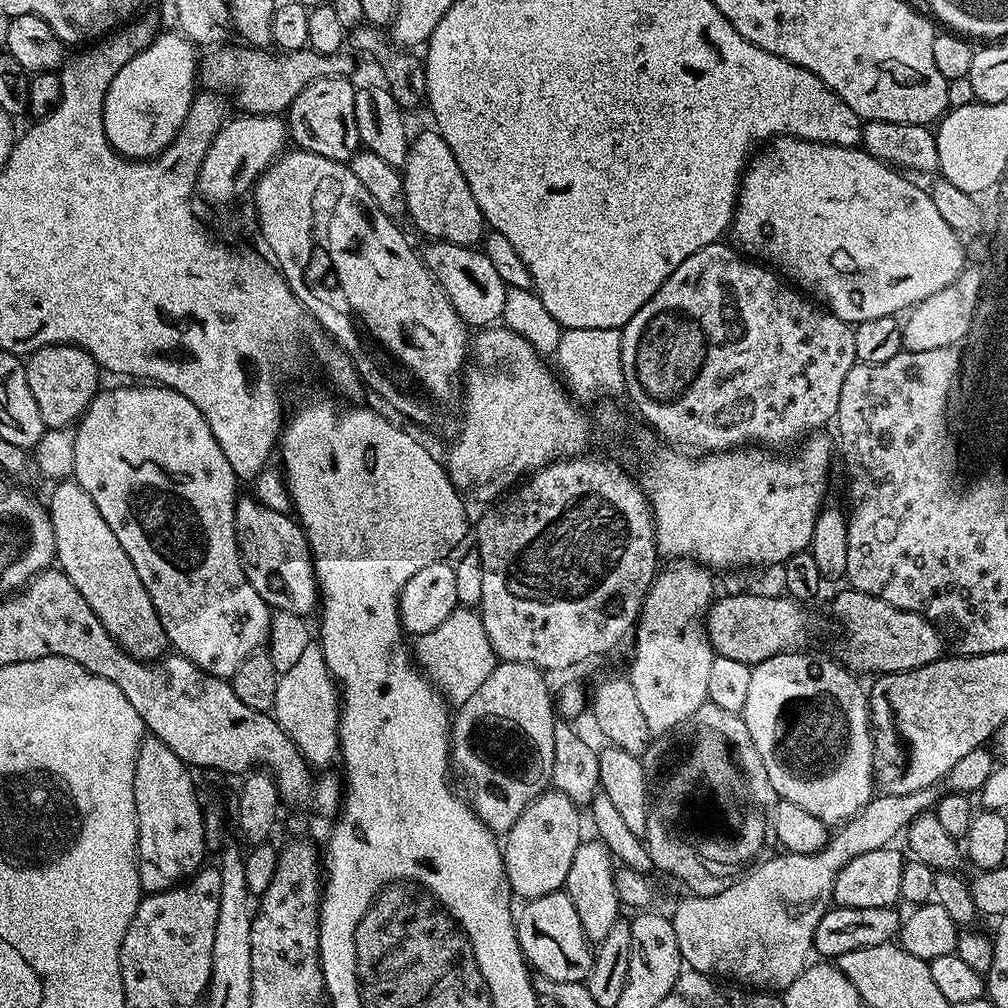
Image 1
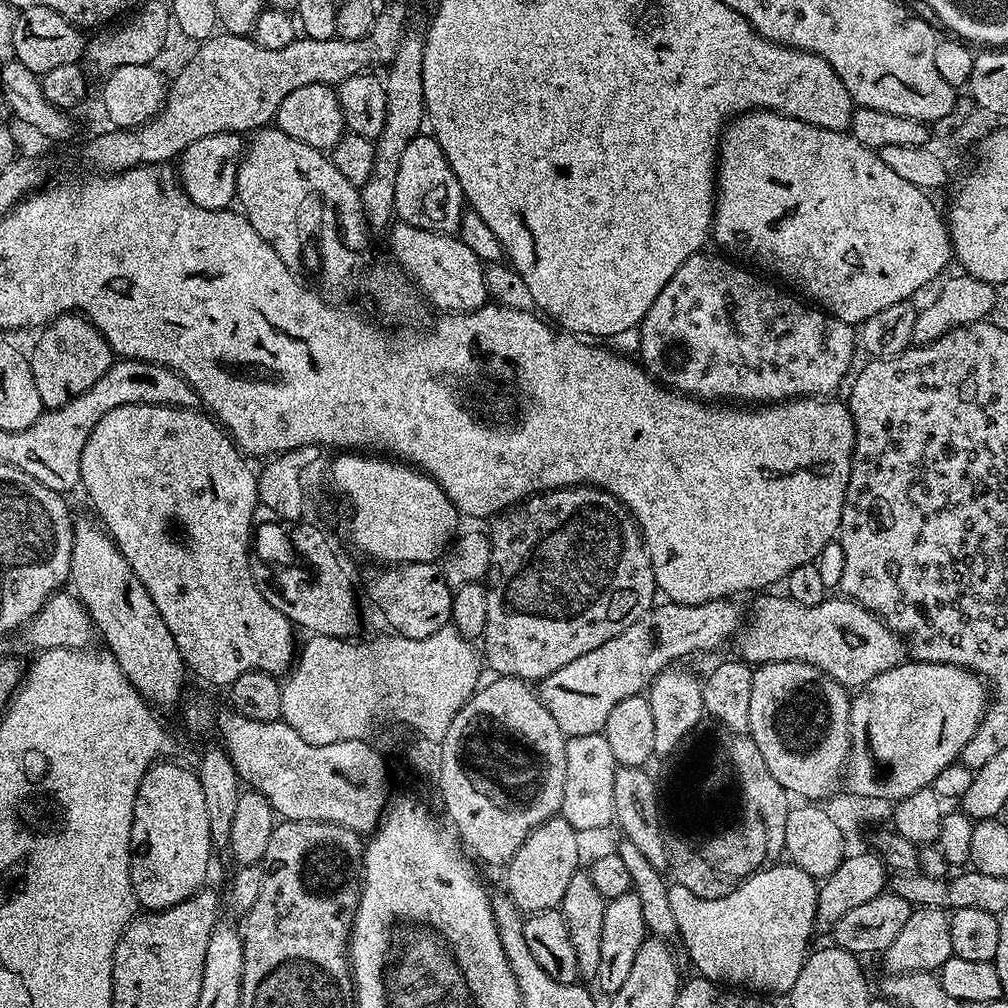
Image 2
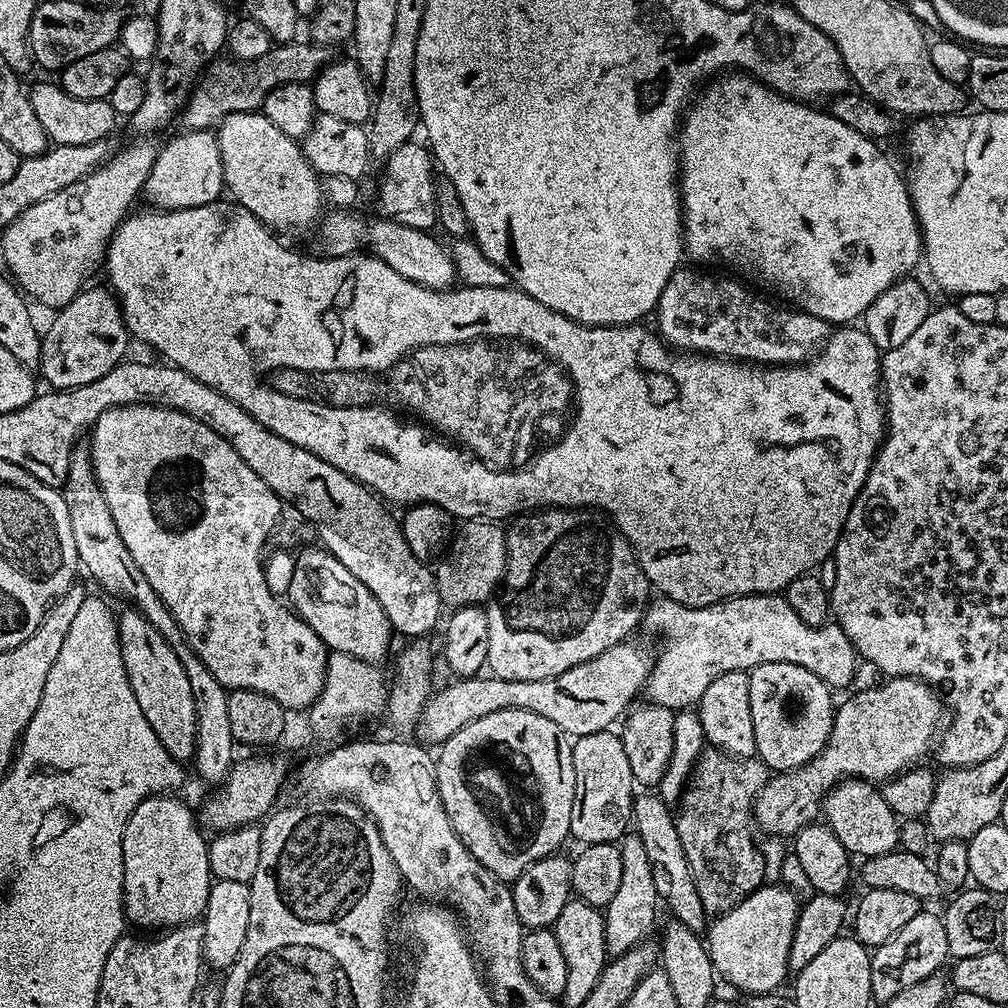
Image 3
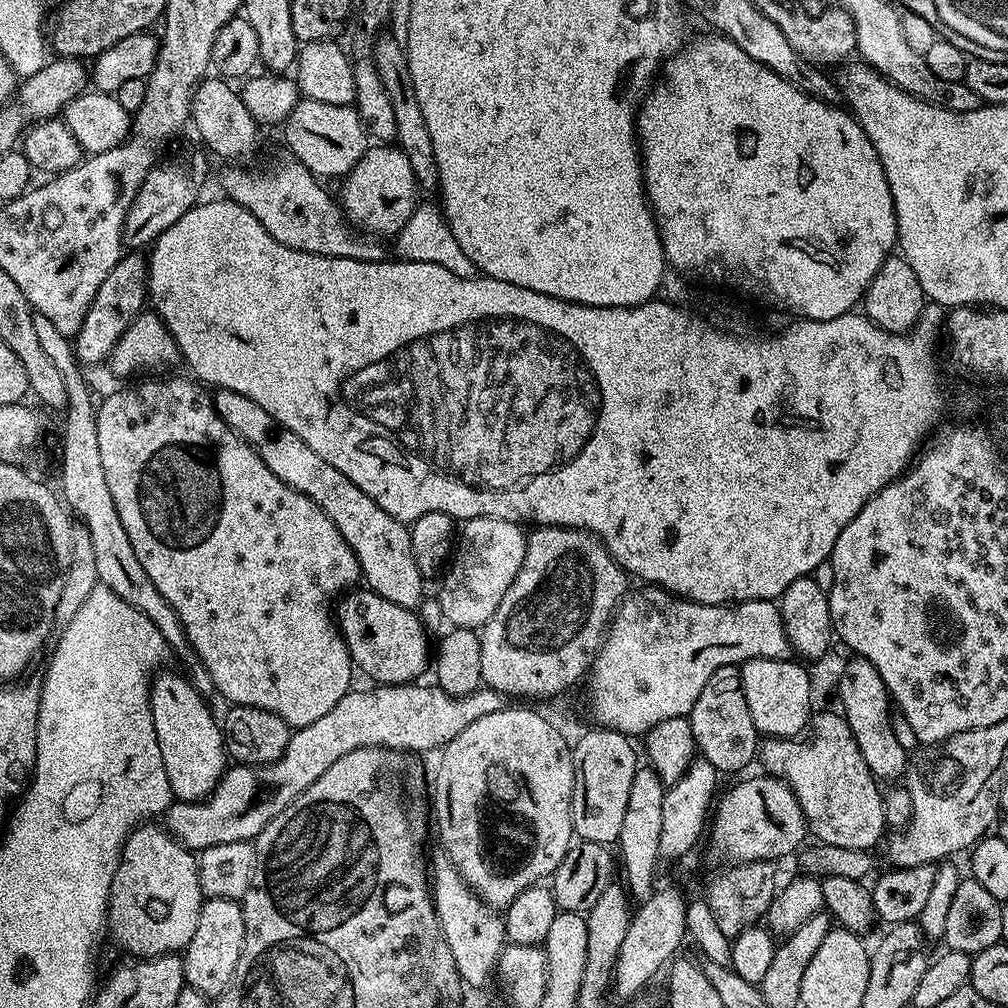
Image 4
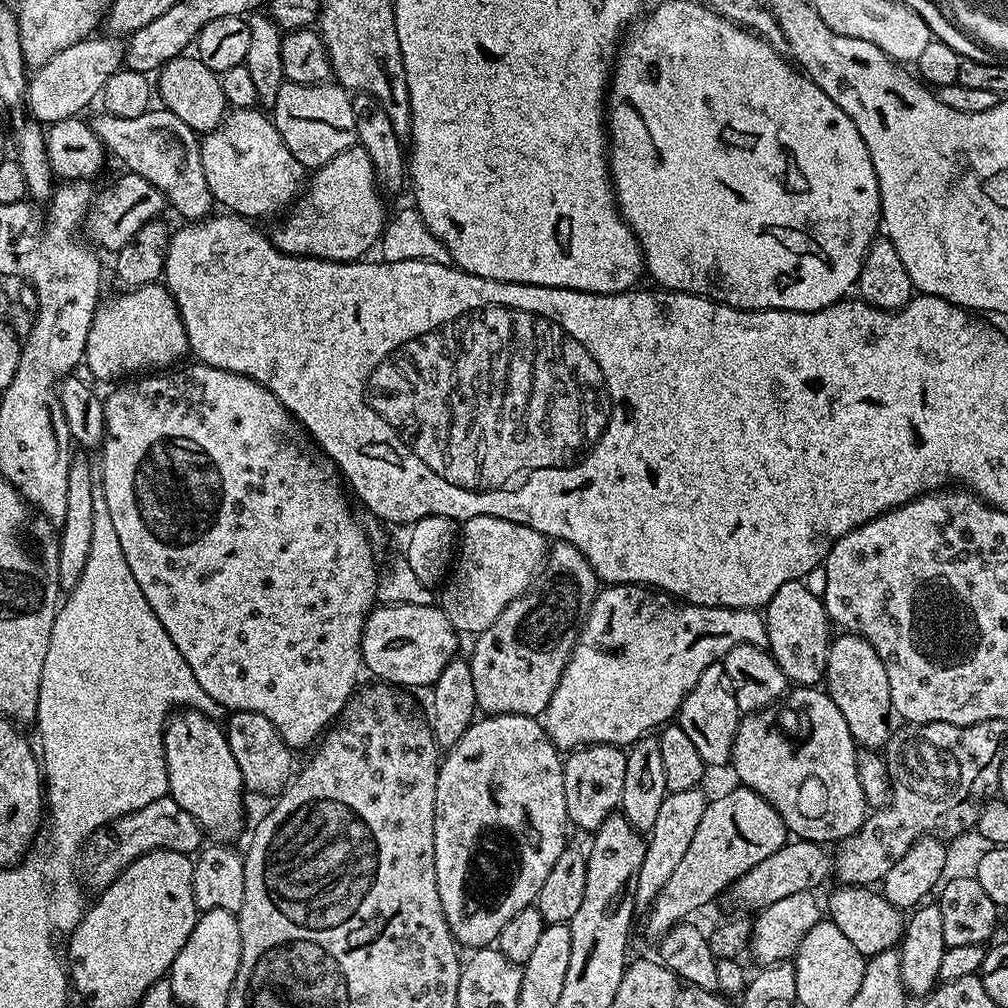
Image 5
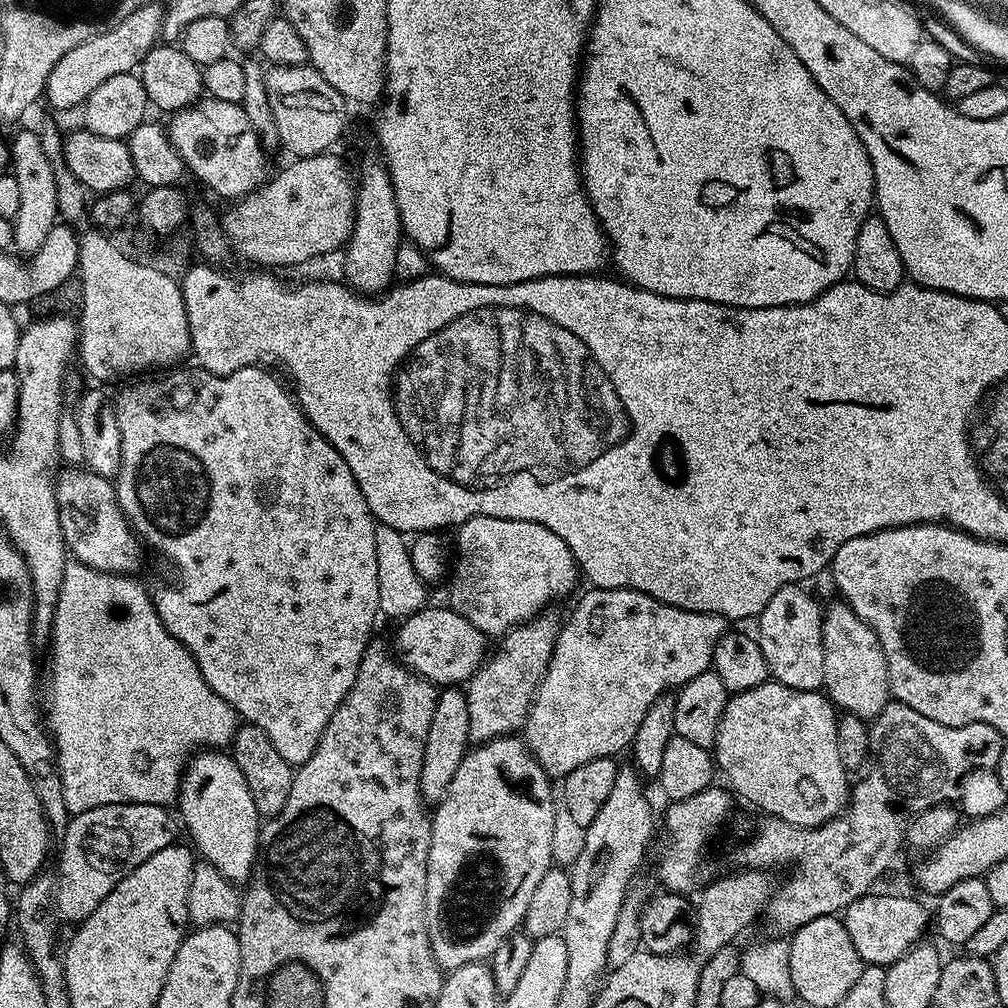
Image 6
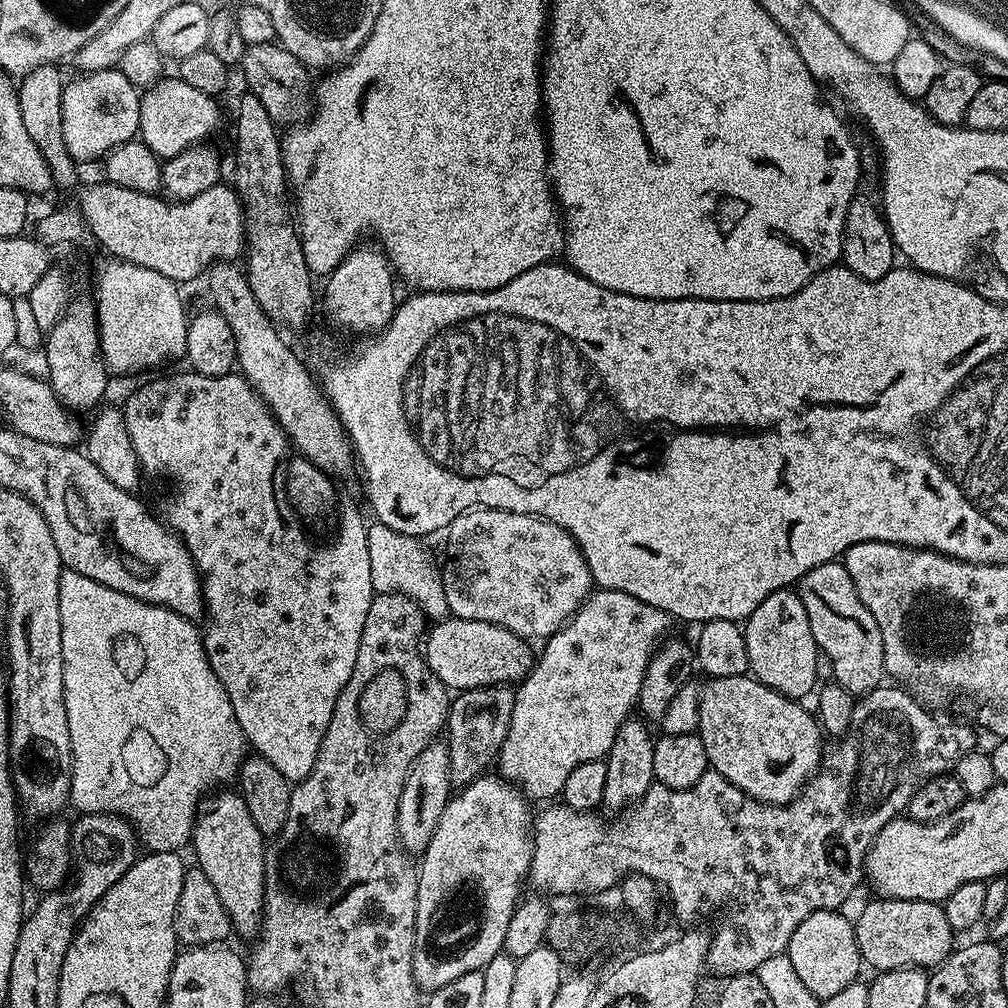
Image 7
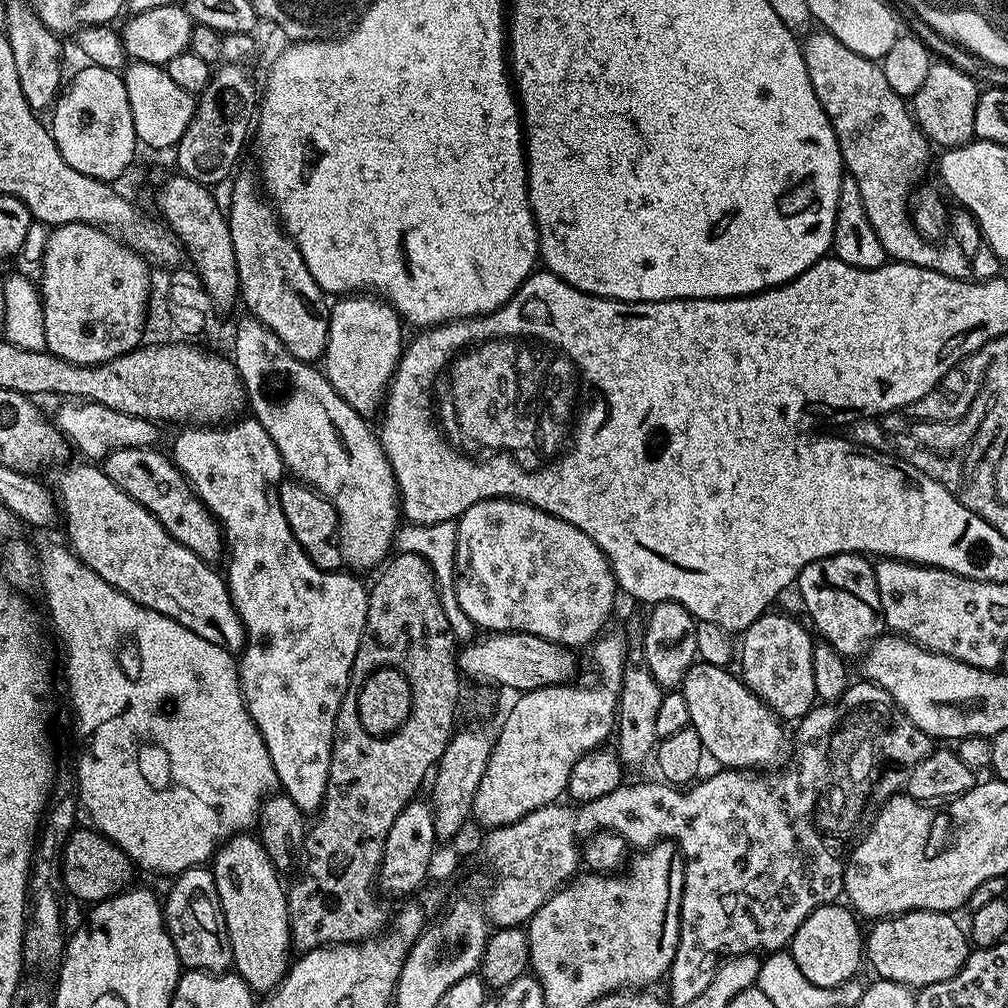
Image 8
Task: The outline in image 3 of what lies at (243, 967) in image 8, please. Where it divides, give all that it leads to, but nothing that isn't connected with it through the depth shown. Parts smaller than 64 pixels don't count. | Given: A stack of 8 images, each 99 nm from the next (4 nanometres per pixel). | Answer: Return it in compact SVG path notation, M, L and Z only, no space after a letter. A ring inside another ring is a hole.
M139 610L131 611L121 611L116 626L130 690L134 690L134 698L138 698L142 714L146 714L146 722L150 722L150 730L158 734L158 742L166 746L174 759L191 761L196 755L196 715L186 670L182 670L182 662L178 662L178 654L174 654L170 642L150 626Z

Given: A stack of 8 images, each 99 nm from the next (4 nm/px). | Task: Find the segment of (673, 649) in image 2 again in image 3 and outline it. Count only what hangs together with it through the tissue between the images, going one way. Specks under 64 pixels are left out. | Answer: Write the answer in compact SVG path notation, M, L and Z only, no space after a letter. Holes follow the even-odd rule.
M629 638L610 646L610 650L602 650L598 658L590 658L590 662L582 662L554 678L503 680L491 674L456 678L451 681L453 684L437 687L432 692L421 710L416 735L425 745L439 746L458 734L462 726L498 710L530 710L542 714L542 718L550 718L569 738L607 732L616 719L617 723L629 711L631 700L639 692L641 695L652 673L653 659L653 649L639 644L636 638Z

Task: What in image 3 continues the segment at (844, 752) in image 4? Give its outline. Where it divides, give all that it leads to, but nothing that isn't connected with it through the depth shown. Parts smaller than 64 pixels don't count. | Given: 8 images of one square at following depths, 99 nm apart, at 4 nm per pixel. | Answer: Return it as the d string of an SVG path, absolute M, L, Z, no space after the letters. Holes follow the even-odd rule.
M845 778L824 798L822 820L834 830L838 842L842 842L845 853L852 852L859 858L877 856L893 851L900 842L898 817L886 806L883 791L875 783Z

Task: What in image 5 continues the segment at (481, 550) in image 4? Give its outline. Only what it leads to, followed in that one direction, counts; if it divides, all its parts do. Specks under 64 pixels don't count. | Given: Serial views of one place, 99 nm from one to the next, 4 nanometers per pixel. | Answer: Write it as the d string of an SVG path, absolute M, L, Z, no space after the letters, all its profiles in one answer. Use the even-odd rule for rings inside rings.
M475 516L463 521L462 531L458 536L458 555L454 567L443 585L444 593L439 593L438 604L443 608L446 618L456 627L457 633L485 632L493 622L521 594L532 587L534 577L539 573L546 555L546 537L530 526L522 526L518 522L510 522L493 516Z

